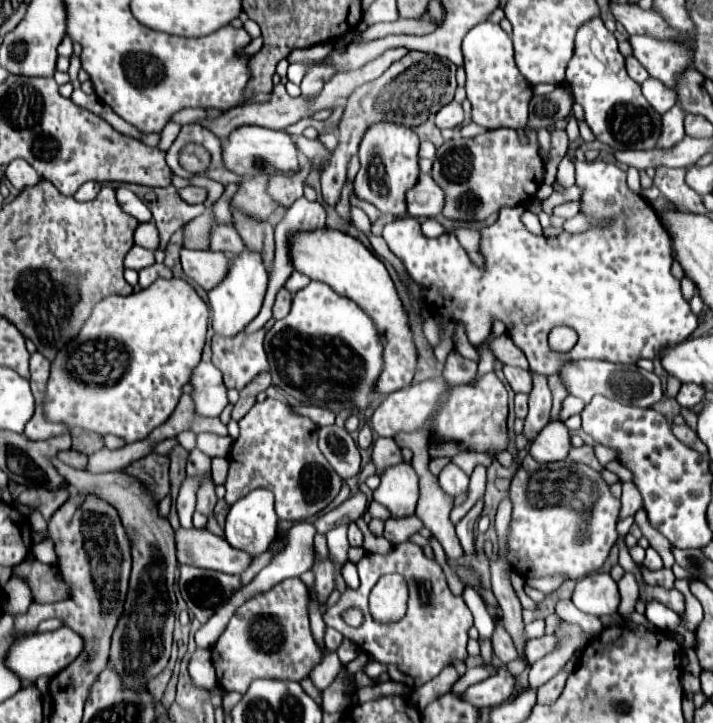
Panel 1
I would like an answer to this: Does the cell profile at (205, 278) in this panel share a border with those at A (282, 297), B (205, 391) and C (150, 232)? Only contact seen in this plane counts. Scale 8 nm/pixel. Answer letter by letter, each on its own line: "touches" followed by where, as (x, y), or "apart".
A: apart
B: apart
C: apart

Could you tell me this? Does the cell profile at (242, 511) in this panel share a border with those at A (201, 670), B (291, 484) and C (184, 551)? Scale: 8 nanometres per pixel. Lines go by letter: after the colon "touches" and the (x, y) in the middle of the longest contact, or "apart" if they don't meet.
A: apart
B: touches (270, 492)
C: touches (237, 547)

